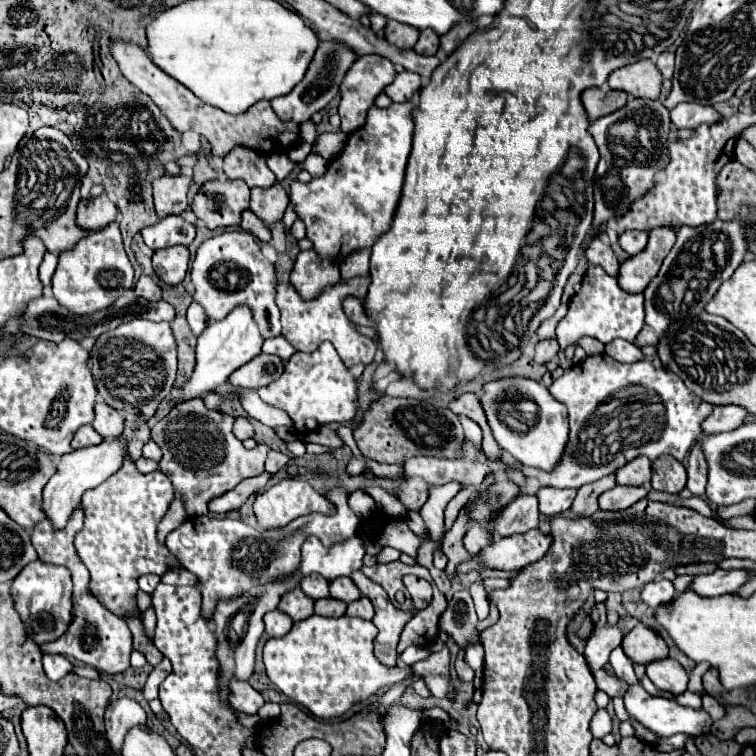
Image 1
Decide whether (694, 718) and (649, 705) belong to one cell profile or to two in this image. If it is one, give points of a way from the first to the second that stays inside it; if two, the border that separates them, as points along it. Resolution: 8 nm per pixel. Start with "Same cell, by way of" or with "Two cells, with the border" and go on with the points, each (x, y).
Same cell, by way of (671, 714)

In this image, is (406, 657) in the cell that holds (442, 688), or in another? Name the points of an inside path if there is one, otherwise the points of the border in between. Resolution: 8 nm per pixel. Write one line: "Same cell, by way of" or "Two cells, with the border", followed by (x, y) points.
Two cells, with the border (411, 666), (415, 665), (416, 663), (419, 663), (420, 661), (428, 659), (428, 657), (433, 652)

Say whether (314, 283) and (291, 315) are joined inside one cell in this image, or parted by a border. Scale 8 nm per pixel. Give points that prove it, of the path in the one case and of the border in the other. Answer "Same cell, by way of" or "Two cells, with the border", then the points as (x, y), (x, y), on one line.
Two cells, with the border (290, 280), (290, 283), (298, 290), (302, 299), (312, 300), (322, 292), (324, 287), (335, 285), (341, 278)

